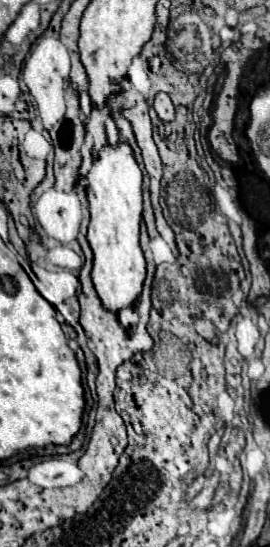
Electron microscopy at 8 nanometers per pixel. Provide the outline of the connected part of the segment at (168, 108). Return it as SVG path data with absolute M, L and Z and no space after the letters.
M156 93L154 97L154 109L162 121L172 121L174 119L174 105L166 93Z

